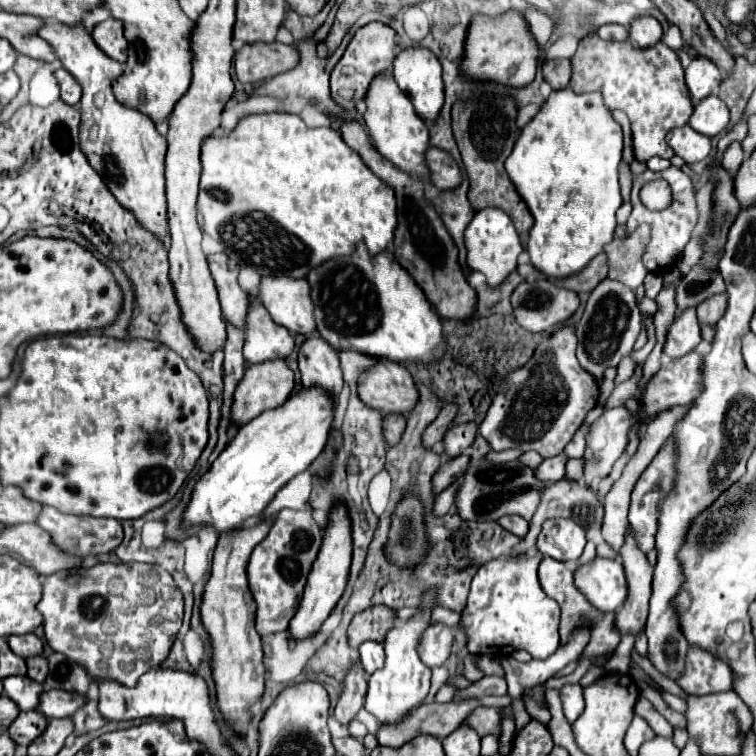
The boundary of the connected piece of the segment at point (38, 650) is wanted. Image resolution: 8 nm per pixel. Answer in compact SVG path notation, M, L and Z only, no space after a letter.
M36 634L8 636L8 646L20 658L30 658L32 654L42 654L42 640Z

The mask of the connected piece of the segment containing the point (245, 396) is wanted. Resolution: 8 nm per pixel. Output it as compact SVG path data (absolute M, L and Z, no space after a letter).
M282 358L252 364L246 370L240 384L236 386L234 404L232 404L232 422L234 424L246 424L252 418L256 418L258 414L262 414L264 410L270 410L270 408L284 404L288 400L292 388L294 388L294 372L288 368L288 364Z

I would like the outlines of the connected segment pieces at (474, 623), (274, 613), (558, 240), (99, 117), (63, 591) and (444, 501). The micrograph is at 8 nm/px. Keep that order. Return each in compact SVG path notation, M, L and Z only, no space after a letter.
M542 554L536 556L510 556L506 560L490 560L482 566L470 588L468 604L460 616L458 628L464 630L470 654L492 654L506 658L514 650L526 650L532 658L548 658L560 646L558 622L560 606L548 598L538 582L538 564Z
M312 508L304 510L280 510L270 534L252 550L246 566L248 586L256 600L256 632L260 636L270 636L288 630L288 622L298 610L302 590L310 572L312 562L318 556L322 544L322 530L316 528L312 518Z
M570 88L554 90L542 104L542 110L522 128L522 134L506 158L506 172L534 216L534 226L526 250L534 268L550 278L566 278L580 272L604 244L614 238L616 210L622 206L618 166L622 158L622 128L612 118L604 98L598 92L576 94Z
M46 24L38 32L50 42L62 66L78 80L84 94L80 100L82 124L80 124L80 150L90 166L100 174L114 198L134 214L144 230L152 232L158 240L164 240L166 230L166 196L164 196L164 156L166 138L158 134L154 122L134 108L126 108L114 98L112 86L122 74L122 64L108 58L84 32L82 26Z
M106 562L48 576L44 580L44 594L38 610L44 616L46 642L54 652L80 654L80 666L94 682L114 680L122 686L136 686L138 678L146 674L146 670L158 668L168 658L176 634L182 626L184 600L172 574L158 564Z
M454 482L437 496L433 509L435 516L443 516L452 510L456 503L457 491L455 490L458 490L459 486L458 482Z

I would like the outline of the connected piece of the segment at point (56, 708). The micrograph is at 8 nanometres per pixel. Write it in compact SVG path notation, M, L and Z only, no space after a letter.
M48 690L42 692L40 696L40 712L46 714L46 718L68 718L72 716L78 708L86 704L84 694L70 694L62 690Z

